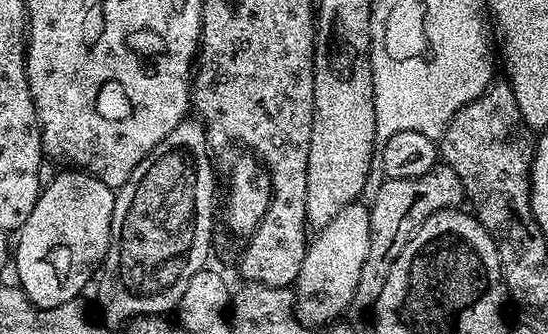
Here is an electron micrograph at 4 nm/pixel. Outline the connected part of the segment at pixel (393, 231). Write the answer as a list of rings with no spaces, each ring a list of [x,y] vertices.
[[[437,164],[425,176],[413,176],[409,180],[383,178],[379,187],[373,191],[372,202],[369,202],[369,256],[365,256],[365,265],[361,267],[361,277],[357,280],[357,292],[353,292],[349,310],[353,315],[363,318],[374,311],[377,300],[381,296],[381,288],[385,288],[385,280],[405,244],[433,216],[433,212],[453,210],[462,207],[465,202],[461,176],[453,172],[446,164]]]

